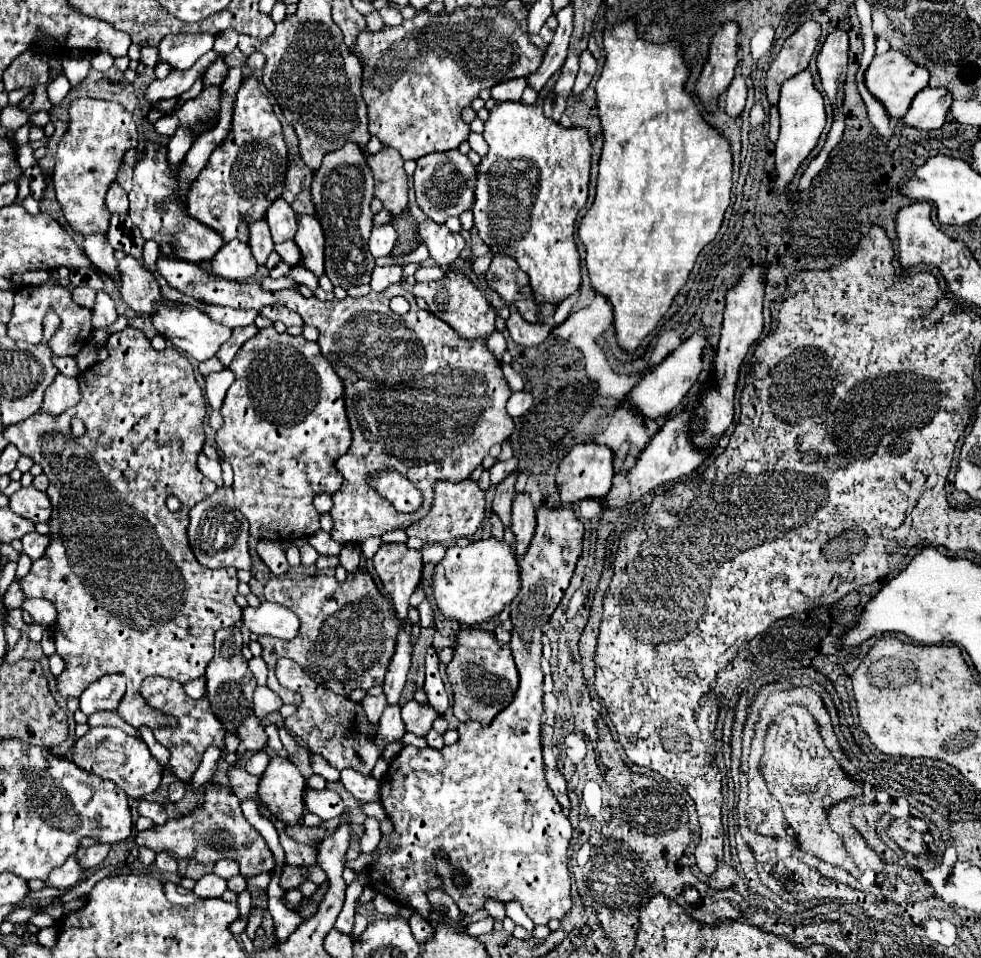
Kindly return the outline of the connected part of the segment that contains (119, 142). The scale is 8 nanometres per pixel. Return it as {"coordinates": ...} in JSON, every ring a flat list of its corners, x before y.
{"coordinates":[[95,98,75,100,69,108,69,114,69,130,59,142,53,174,57,202,61,204,63,214,75,234,105,234,111,218,111,212,105,206,105,194,109,190,109,184,115,182,125,150,137,146,137,124,119,102]]}

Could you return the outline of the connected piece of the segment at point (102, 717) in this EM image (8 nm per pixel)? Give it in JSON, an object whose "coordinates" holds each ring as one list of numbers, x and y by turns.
{"coordinates":[[115,710,113,712,97,712,89,716,89,726,115,726,121,728,123,732,127,732,129,736,137,736,137,730,133,726,129,726]]}

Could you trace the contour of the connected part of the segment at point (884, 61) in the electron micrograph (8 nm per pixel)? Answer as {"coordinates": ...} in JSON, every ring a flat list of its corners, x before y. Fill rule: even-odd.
{"coordinates":[[895,50,875,56,869,68,865,70,865,86,885,106,891,118,903,118,915,94,923,90,927,84,929,84,929,72,925,68,917,68,917,64,913,64,903,52,895,52]]}

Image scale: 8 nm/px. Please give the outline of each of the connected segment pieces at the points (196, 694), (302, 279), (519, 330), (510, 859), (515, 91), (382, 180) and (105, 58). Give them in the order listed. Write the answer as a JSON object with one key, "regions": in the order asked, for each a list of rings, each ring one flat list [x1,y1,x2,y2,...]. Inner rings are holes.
{"regions":[[[201,676,201,678,195,678,193,682,183,684,183,688,185,688,185,692,187,692,191,698,201,698,201,696,205,694,205,678,203,678,203,676]],[[293,266,291,272,289,272,289,278,293,278,293,280,299,282,299,284,309,286,311,290,315,290,315,288,319,286,319,280,313,276,313,272,309,272,309,270,301,268,301,266]],[[511,308,511,318,507,320,507,330,511,334,511,338,515,340,515,344,521,346,539,346,551,332,551,326,545,322,539,324,529,324,525,322,515,308]],[[541,506,537,512,537,530,535,536,531,540,531,546,527,550,527,554,521,558,519,562,519,570,521,570,521,590,519,594,513,598,511,602,511,622,513,622,513,640,511,640,511,650,513,650,513,658,519,670,519,688,517,694,513,698,513,702,501,712,497,714,497,718,485,728,479,722,463,722,459,724,459,740,451,746,443,746,441,750,433,750,433,748,415,748,415,746,403,746,403,750,399,752,397,758,393,758,393,762,389,764,389,770,383,774,381,778,381,804,387,812,389,822,393,824,393,832,387,836,381,836,381,842,377,846,377,854,379,858,369,866,369,886,375,892,385,894,387,898,391,898,393,902,397,902,399,906,409,906,413,908,417,914,421,914,425,920,429,920,431,914,431,904,427,898,427,892,433,888,441,888,443,892,447,892,455,904,459,906,461,914,473,914,477,910,483,908,483,900,491,898,497,900,501,904,509,904,509,902,519,902,523,906,523,910,527,912,527,916,535,922,535,924,547,924,549,920,561,920,569,910,571,910,571,880,569,880,569,868,567,868,567,846,573,834,571,822,567,820,567,816,563,814,561,806,555,802,553,792,549,790,547,782,545,782,545,772,543,772,543,756,541,756,541,714,543,714,543,672,541,672,541,636,543,636,543,626,547,624,549,616,553,614,553,610,559,606,563,592,569,586,569,580,573,576,577,558,581,554,581,544,583,544,583,524,579,522,579,518,573,514,573,510,563,510,563,508,555,508,549,510,547,506],[437,852,443,852,447,856,447,860,437,858],[459,868,465,876,469,876,469,884,465,888,457,888,451,880,451,870]],[[517,78,517,80,507,80,507,82,501,82,501,84,493,86,491,96,499,104,509,102,509,100,517,102,521,98,523,90,525,90,525,78]],[[383,148,379,154,367,156,367,162,375,176,375,198,379,198,383,202,383,208,391,216,403,214,407,208,407,174,403,170,403,160,401,160,399,152,393,148]],[[105,50,91,54,91,68,93,68,93,70,105,72,105,70,109,70,111,66,113,66,113,56,107,54]]]}

